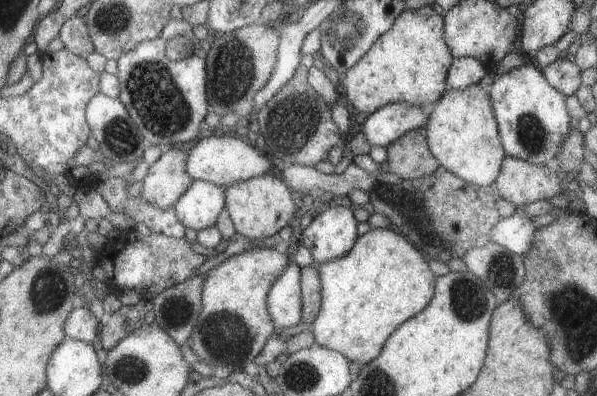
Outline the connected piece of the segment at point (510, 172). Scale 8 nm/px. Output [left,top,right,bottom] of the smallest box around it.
[495,156,578,208]

